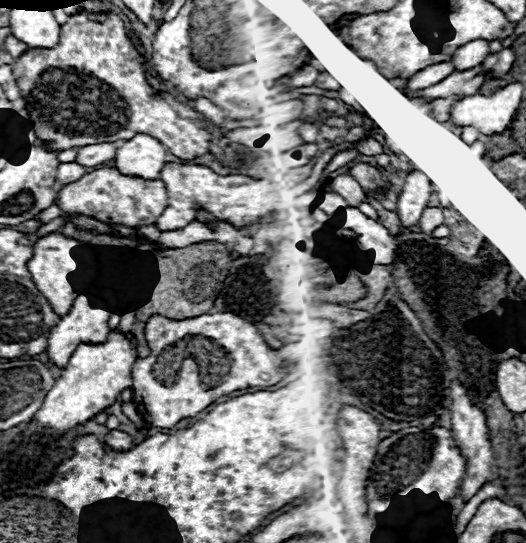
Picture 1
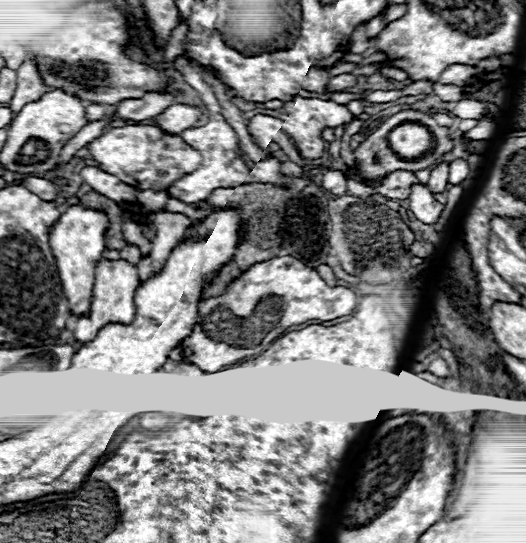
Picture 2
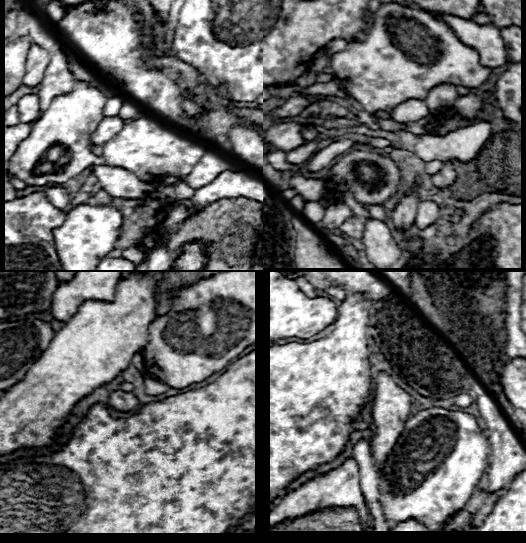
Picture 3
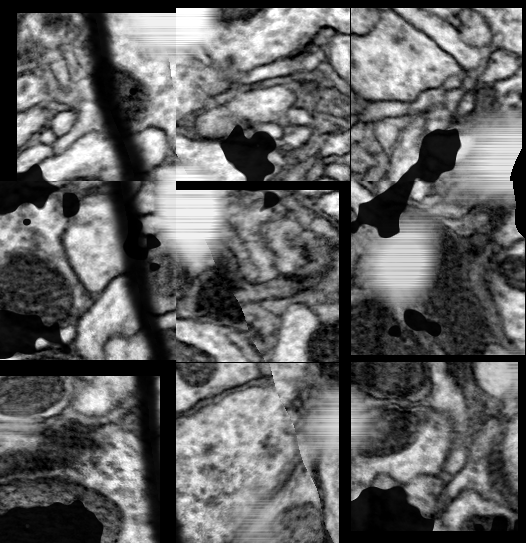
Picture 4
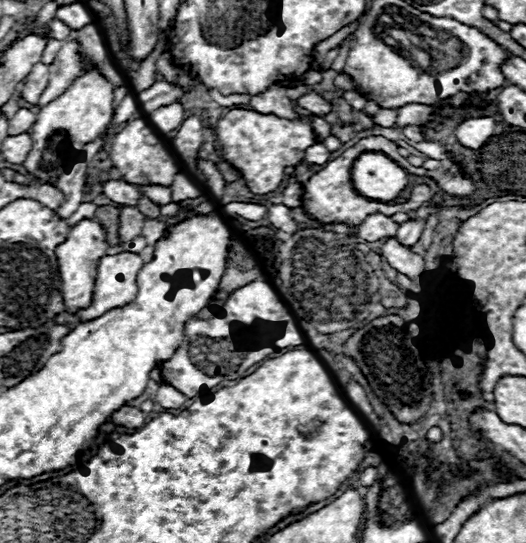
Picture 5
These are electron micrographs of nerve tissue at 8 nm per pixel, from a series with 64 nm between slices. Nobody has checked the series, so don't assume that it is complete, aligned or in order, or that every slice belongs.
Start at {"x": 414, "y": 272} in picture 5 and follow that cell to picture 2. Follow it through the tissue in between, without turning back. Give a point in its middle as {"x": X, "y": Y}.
{"x": 426, "y": 208}

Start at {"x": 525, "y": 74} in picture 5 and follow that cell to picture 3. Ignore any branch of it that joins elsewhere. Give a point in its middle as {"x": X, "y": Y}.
{"x": 487, "y": 41}

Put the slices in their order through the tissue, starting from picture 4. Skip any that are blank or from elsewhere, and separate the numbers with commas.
4, 1, 3, 2, 5

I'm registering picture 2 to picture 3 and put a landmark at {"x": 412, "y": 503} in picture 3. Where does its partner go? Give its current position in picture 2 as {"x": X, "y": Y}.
{"x": 378, "y": 523}

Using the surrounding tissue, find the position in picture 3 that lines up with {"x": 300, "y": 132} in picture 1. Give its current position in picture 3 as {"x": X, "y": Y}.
{"x": 299, "y": 133}

